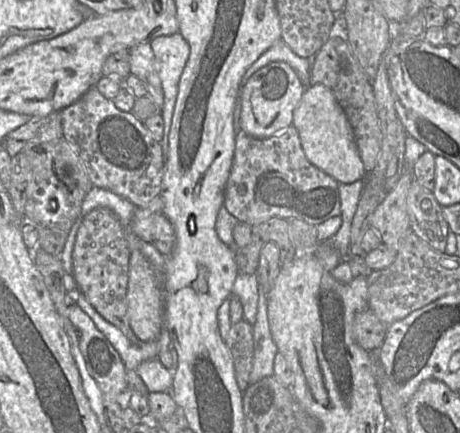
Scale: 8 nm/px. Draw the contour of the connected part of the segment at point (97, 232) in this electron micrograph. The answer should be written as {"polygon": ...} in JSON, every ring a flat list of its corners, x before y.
{"polygon":[[95,208,81,216,72,251,71,277,95,310,117,327,132,343,140,343,132,331,127,311,130,248,116,214,108,208]]}

